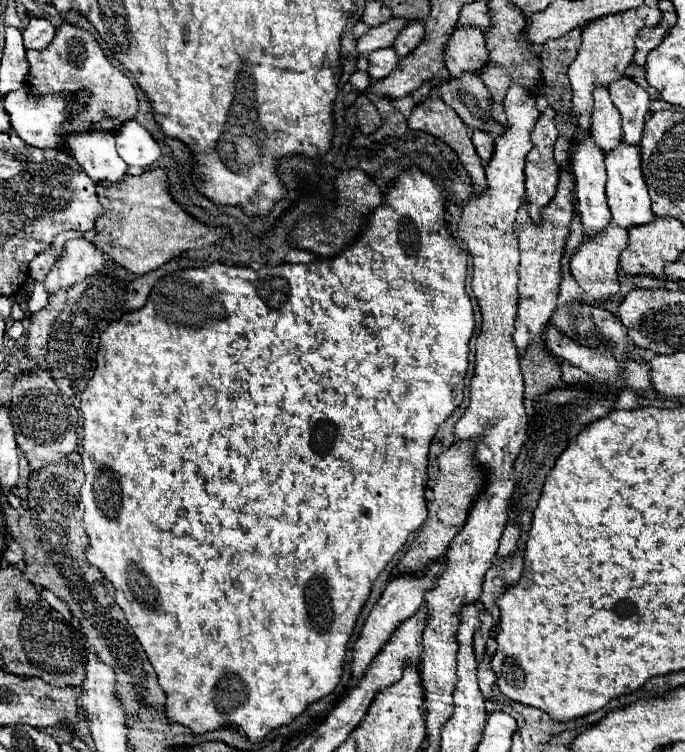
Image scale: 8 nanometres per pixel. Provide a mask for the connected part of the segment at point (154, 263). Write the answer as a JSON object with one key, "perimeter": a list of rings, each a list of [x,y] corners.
{"perimeter":[[[152,169],[140,175],[126,175],[116,183],[96,185],[96,195],[104,207],[104,215],[96,221],[96,237],[92,243],[134,275],[150,273],[172,257],[190,249],[214,245],[226,235],[224,229],[212,229],[192,219],[168,193],[166,179],[164,169]]]}

